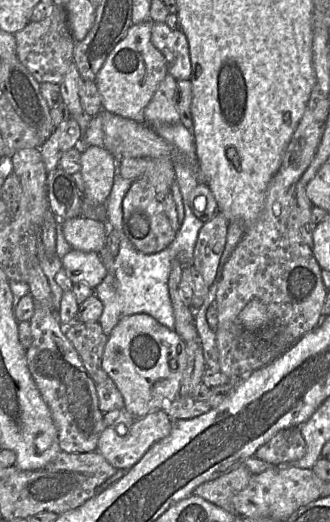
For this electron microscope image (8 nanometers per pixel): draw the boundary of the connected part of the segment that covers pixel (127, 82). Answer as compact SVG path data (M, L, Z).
M147 20L131 25L98 72L95 83L106 112L143 122L145 108L168 74L165 57L151 41L152 24L152 21Z

